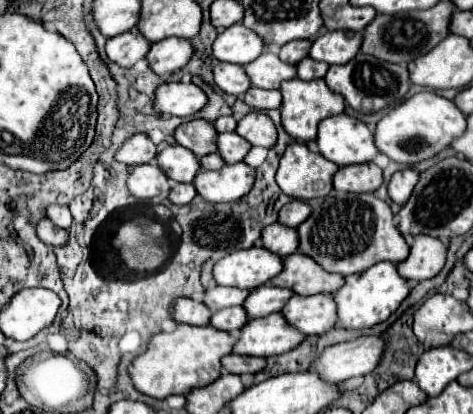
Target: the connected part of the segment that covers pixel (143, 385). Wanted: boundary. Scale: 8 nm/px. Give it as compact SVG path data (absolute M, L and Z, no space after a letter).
M179 324L177 330L173 332L159 332L151 338L149 348L137 356L129 368L129 374L133 378L133 384L139 392L153 396L153 398L167 398L171 394L187 394L193 388L203 388L211 382L215 382L221 374L221 358L233 352L233 346L237 342L237 336L233 334L225 334L221 330L213 330L213 326L187 326L187 324Z

